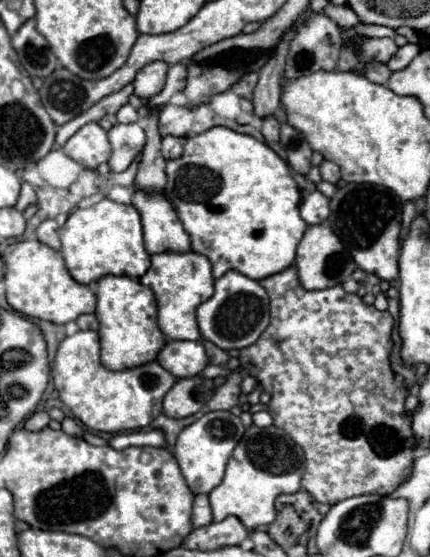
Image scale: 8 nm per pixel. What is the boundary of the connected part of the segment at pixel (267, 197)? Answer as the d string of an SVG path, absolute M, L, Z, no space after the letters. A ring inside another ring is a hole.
M210 128L186 140L184 154L166 162L166 176L166 198L176 208L182 226L190 234L192 250L212 262L214 278L224 276L228 270L238 270L252 280L262 280L292 266L296 246L308 224L300 218L298 186L288 164L264 142L230 128Z

